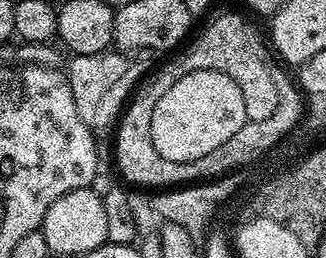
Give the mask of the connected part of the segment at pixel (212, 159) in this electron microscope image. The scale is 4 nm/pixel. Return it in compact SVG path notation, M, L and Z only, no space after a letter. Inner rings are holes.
M292 87L288 93L286 90L280 96L277 103L277 111L273 111L273 115L269 115L269 119L248 121L241 131L237 131L237 135L233 135L233 139L229 139L226 143L221 143L221 147L217 147L217 151L209 151L208 155L203 155L196 161L171 160L158 154L157 149L153 147L153 113L147 113L147 129L139 129L139 121L131 121L131 117L127 117L121 113L113 134L113 161L116 170L119 169L125 180L143 187L153 187L152 189L171 189L190 183L199 183L204 179L221 178L224 174L229 174L236 169L243 168L244 165L262 162L263 156L267 151L278 144L279 141L291 137L294 134L296 126L300 124L301 118L299 116L302 115L303 111L305 113L305 105L303 109L302 100L304 101L304 98L301 96L298 88Z

